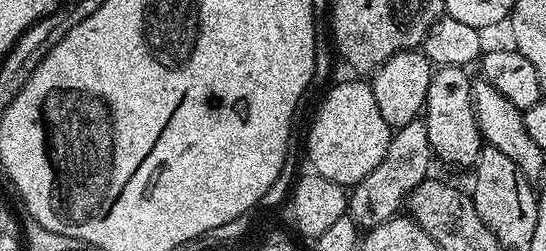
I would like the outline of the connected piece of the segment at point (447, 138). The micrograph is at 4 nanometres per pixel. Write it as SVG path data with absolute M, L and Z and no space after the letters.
M437 66L427 88L423 111L427 140L432 157L436 161L438 158L445 166L472 167L483 145L473 111L473 85L465 73L460 66Z

